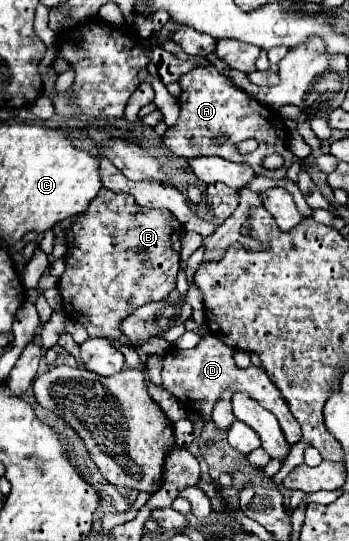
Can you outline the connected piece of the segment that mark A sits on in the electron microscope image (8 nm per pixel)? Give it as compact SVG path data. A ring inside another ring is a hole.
M200 66L180 76L178 80L182 94L180 94L180 118L176 126L168 128L164 134L164 144L170 148L174 156L184 158L198 158L198 156L222 156L232 162L246 162L254 168L256 176L270 176L270 178L284 178L286 170L294 160L298 160L288 150L288 128L284 126L278 112L268 110L258 100L250 98L244 90L230 84L230 78L218 72L216 66ZM216 134L226 134L230 140L224 146L212 142ZM246 138L258 140L258 150L252 154L240 154L238 142ZM270 154L284 156L284 166L278 170L266 170L262 166L264 158Z

